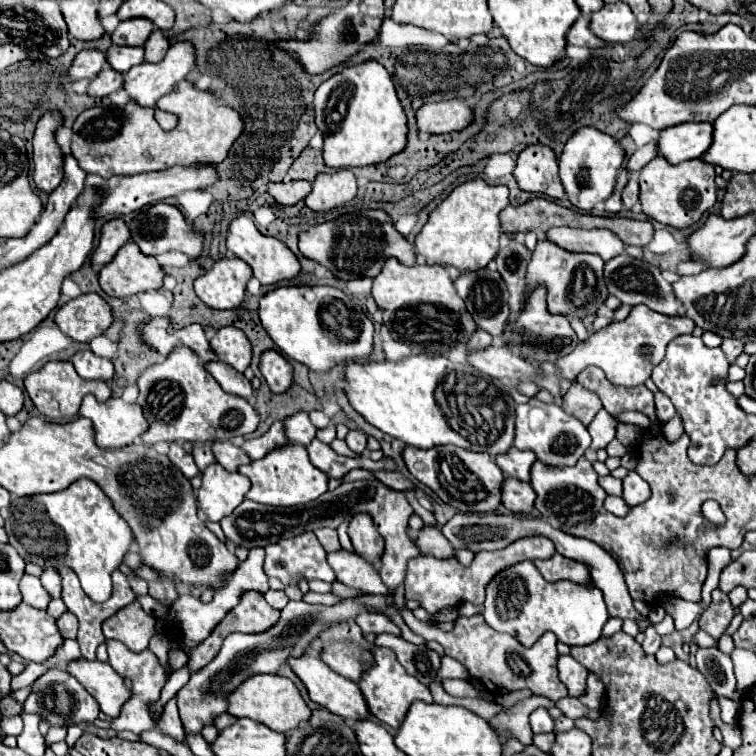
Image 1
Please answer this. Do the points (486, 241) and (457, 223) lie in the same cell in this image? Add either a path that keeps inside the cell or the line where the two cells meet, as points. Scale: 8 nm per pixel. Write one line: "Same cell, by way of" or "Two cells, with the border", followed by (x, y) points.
Same cell, by way of (473, 229)

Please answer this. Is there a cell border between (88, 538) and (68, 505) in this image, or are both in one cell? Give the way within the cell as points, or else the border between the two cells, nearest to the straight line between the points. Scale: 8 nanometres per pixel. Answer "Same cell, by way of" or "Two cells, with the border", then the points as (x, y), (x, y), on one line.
Same cell, by way of (81, 522)

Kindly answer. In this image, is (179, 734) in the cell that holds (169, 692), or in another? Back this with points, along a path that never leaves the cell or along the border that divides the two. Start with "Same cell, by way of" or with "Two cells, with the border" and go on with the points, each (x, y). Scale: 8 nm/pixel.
Two cells, with the border (156, 721), (160, 720), (160, 715), (162, 709), (165, 707), (165, 704), (175, 697)

